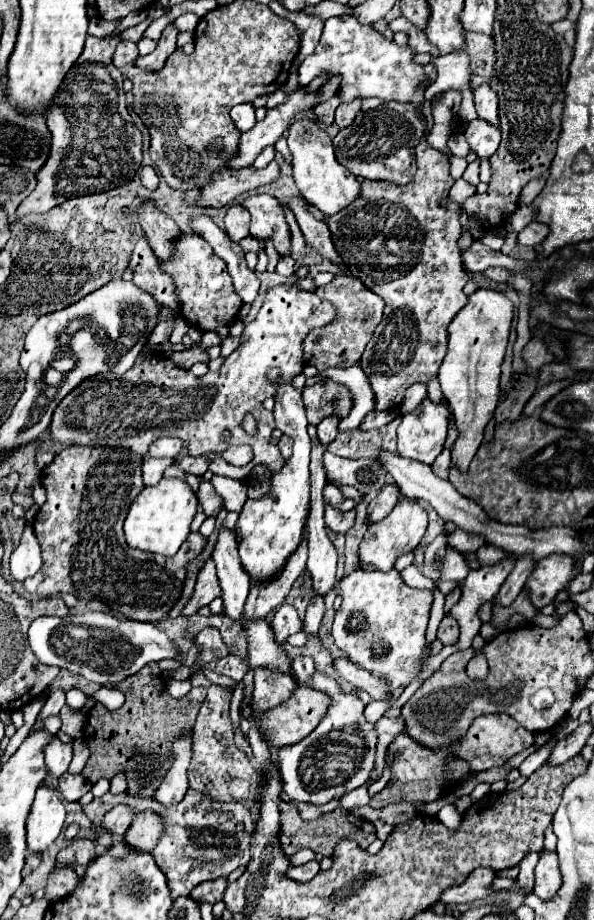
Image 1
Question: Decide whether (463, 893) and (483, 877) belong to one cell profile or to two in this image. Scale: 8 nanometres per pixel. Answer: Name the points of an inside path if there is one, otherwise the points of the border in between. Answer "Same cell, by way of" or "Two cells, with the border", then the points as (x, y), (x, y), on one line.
Same cell, by way of (473, 884)

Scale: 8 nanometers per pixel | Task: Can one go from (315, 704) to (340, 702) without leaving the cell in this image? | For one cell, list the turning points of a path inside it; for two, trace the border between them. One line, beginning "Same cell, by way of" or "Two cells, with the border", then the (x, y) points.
Two cells, with the border (278, 749), (302, 742), (303, 738), (306, 738), (322, 723), (322, 719), (327, 713), (330, 702), (327, 694), (310, 689), (305, 685)

